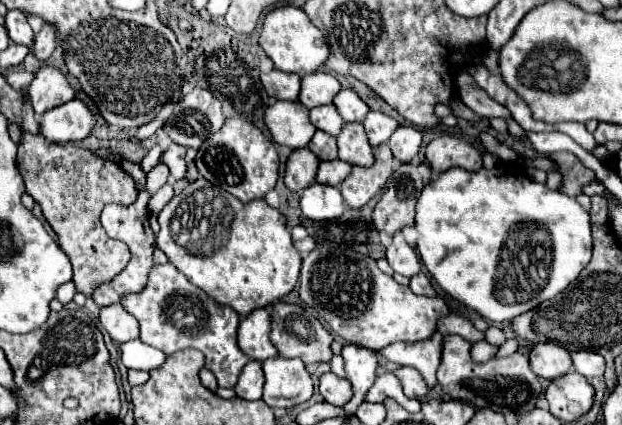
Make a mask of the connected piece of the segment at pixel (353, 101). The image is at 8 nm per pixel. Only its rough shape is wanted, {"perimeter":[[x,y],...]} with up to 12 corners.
{"perimeter":[[342,89],[334,105],[344,123],[364,121],[368,105],[352,89]]}

